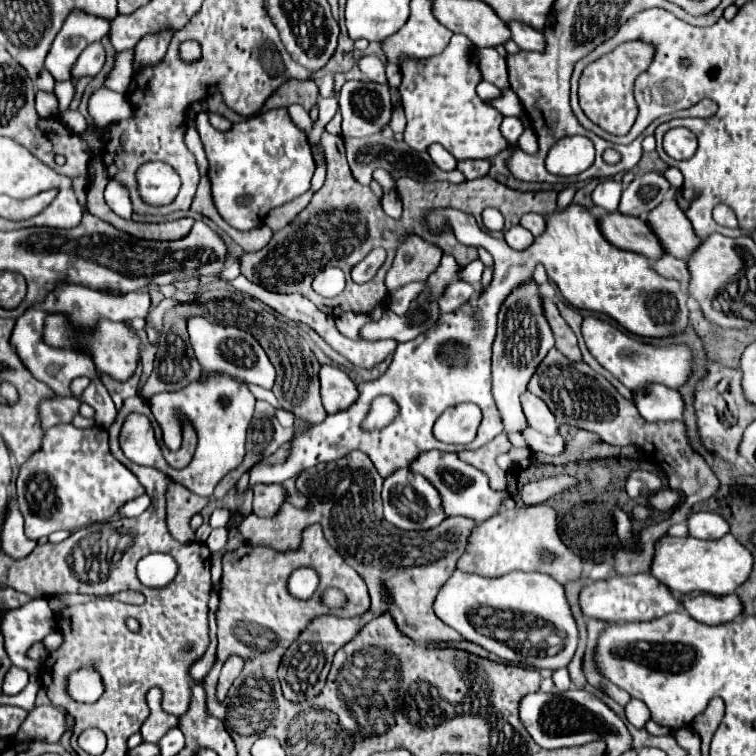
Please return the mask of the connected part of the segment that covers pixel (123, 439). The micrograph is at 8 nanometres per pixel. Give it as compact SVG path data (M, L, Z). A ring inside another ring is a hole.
M129 414L125 418L119 434L119 446L123 454L127 454L127 458L135 464L151 466L157 464L159 458L163 462L163 454L153 436L151 422L143 414Z

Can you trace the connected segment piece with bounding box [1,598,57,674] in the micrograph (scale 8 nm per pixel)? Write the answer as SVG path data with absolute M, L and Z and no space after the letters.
M43 598L33 600L23 608L9 610L1 620L1 632L11 662L17 668L27 670L29 674L39 674L39 664L33 664L33 660L25 656L25 652L31 644L41 642L49 632L53 632L55 626L55 614Z

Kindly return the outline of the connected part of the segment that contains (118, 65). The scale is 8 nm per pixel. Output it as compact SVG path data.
M135 50L119 52L115 56L111 72L105 78L105 88L125 94L125 90L131 82L131 76L133 76L133 62L135 62Z

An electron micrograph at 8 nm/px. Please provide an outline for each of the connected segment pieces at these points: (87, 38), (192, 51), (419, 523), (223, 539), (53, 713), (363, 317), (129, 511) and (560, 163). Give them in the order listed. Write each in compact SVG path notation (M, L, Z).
M71 12L55 36L51 50L45 58L45 68L53 74L55 80L69 80L69 68L77 60L77 56L93 42L105 38L109 30L109 22L89 16L87 12Z
M185 41L180 46L180 56L185 62L194 62L200 58L201 48L195 41Z
M401 468L385 478L381 498L385 506L385 520L401 530L431 530L445 520L439 492L423 476L407 468Z
M217 528L217 530L213 530L213 532L209 534L209 538L207 538L205 544L209 546L211 552L219 552L219 550L223 550L225 544L227 544L227 530L225 530L225 528Z
M35 706L19 732L15 734L17 742L59 742L65 732L65 716L55 706Z
M345 312L335 318L335 324L337 329L346 337L359 340L359 330L367 323L371 321L371 318L367 314Z
M141 494L129 502L125 502L121 508L119 508L119 516L121 518L133 518L133 516L139 516L141 512L145 512L145 508L151 504L149 496L147 494Z
M585 136L561 138L547 156L547 170L557 176L575 176L585 172L595 160L595 148Z

